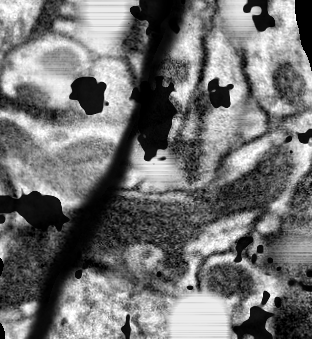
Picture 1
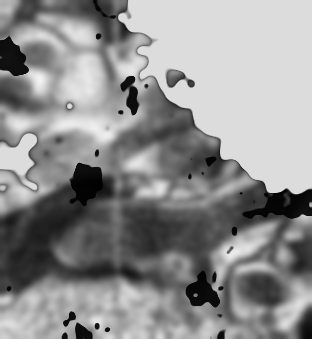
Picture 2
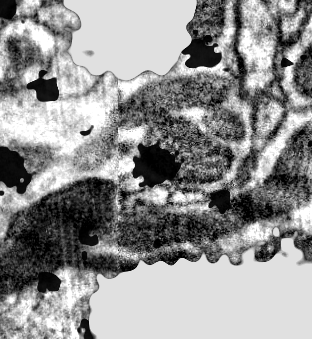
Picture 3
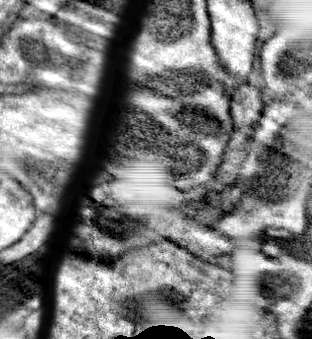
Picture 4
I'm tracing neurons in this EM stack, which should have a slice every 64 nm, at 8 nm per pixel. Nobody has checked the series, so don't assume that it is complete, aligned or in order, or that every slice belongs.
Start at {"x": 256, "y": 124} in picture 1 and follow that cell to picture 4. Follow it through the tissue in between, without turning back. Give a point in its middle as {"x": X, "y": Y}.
{"x": 247, "y": 104}

